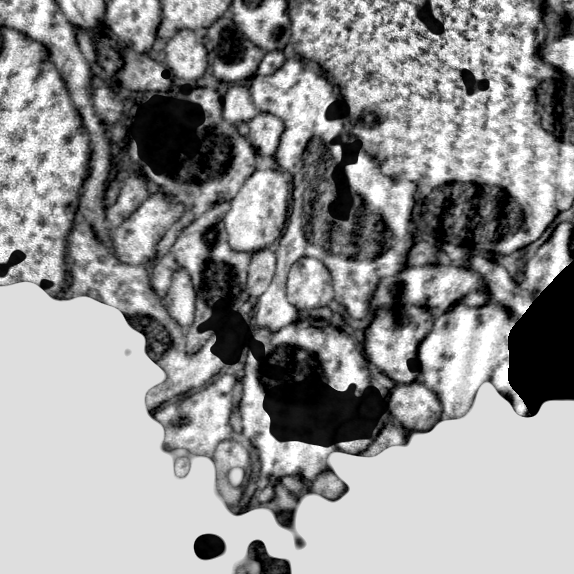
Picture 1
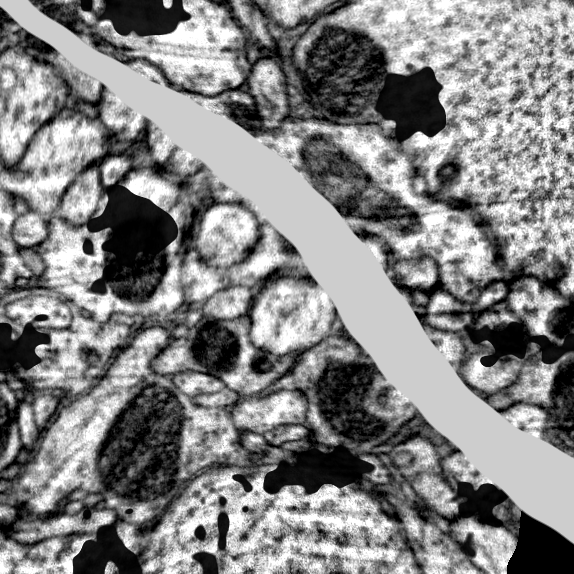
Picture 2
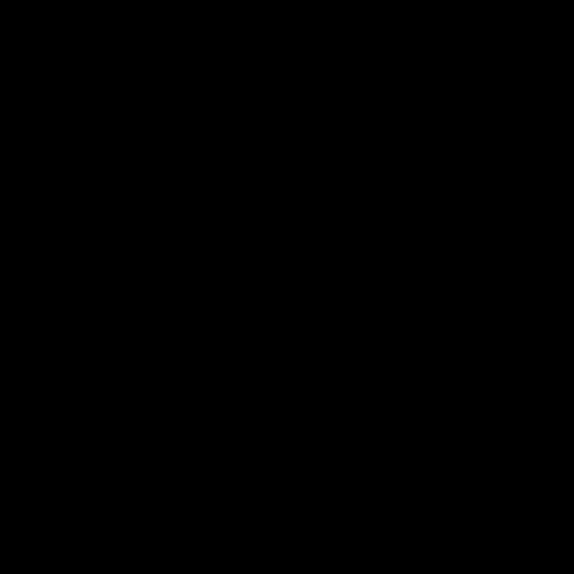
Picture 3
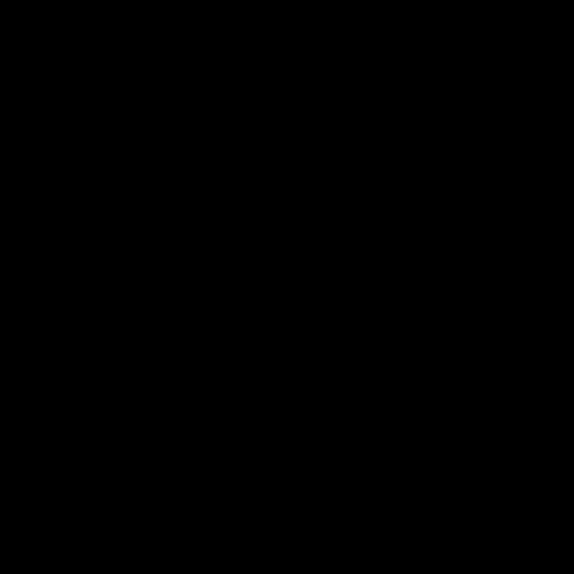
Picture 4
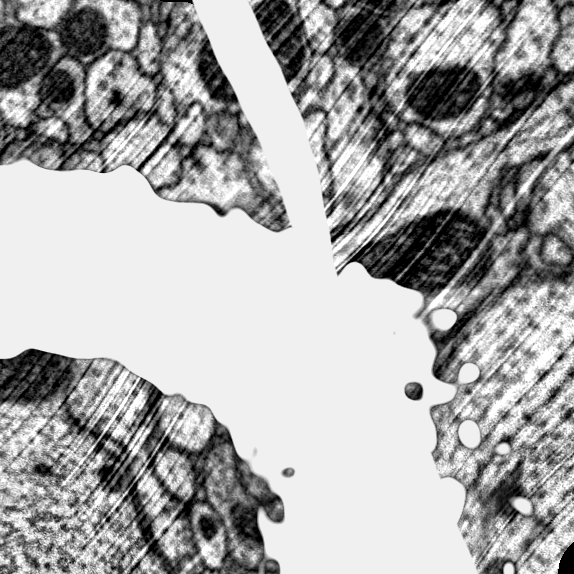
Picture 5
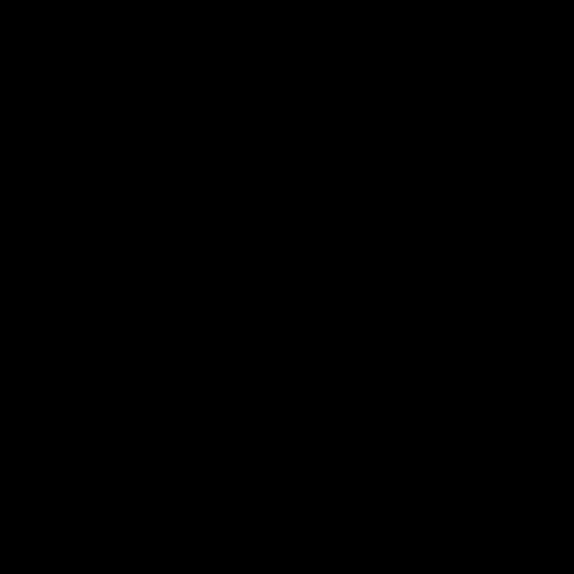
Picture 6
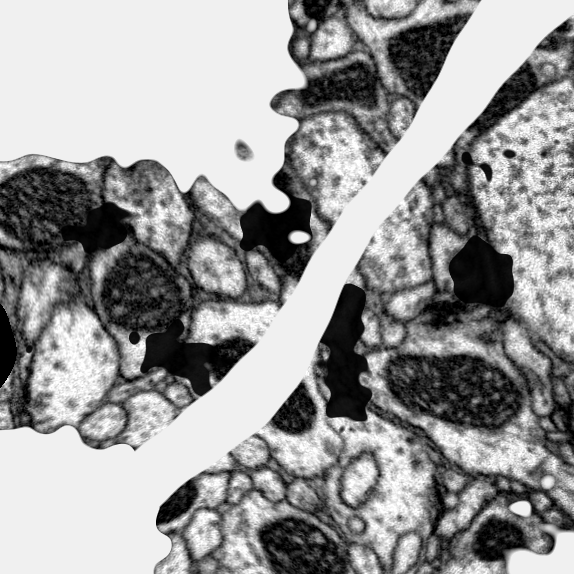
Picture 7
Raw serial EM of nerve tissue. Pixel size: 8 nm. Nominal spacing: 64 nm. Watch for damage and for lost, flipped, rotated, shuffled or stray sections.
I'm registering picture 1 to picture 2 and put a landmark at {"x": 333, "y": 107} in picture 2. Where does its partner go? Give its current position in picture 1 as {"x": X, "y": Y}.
{"x": 431, "y": 222}

